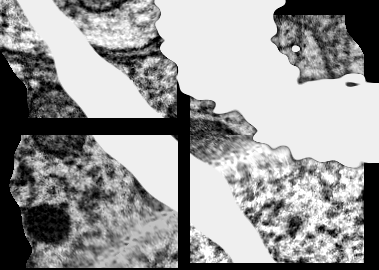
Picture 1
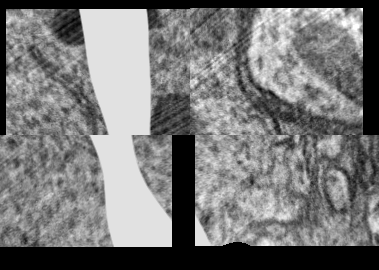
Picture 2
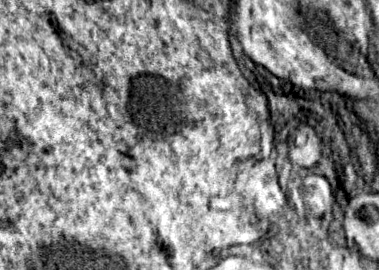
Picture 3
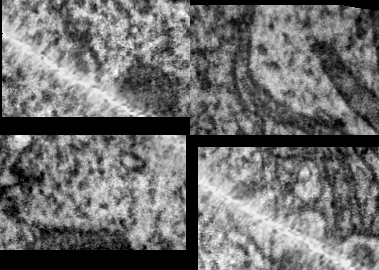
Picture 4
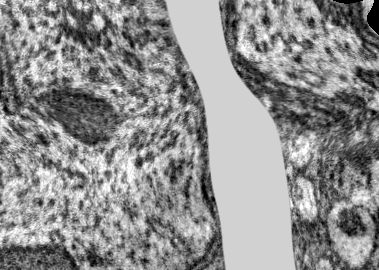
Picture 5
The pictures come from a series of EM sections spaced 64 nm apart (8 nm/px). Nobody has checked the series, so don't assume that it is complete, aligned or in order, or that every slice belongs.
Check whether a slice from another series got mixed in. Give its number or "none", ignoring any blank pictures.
none

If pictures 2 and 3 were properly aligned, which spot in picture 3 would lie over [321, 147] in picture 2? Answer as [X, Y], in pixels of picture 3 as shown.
[296, 156]

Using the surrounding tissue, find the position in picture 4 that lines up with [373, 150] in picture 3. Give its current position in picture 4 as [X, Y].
[375, 193]

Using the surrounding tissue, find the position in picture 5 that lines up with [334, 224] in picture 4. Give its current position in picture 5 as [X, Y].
[320, 191]

